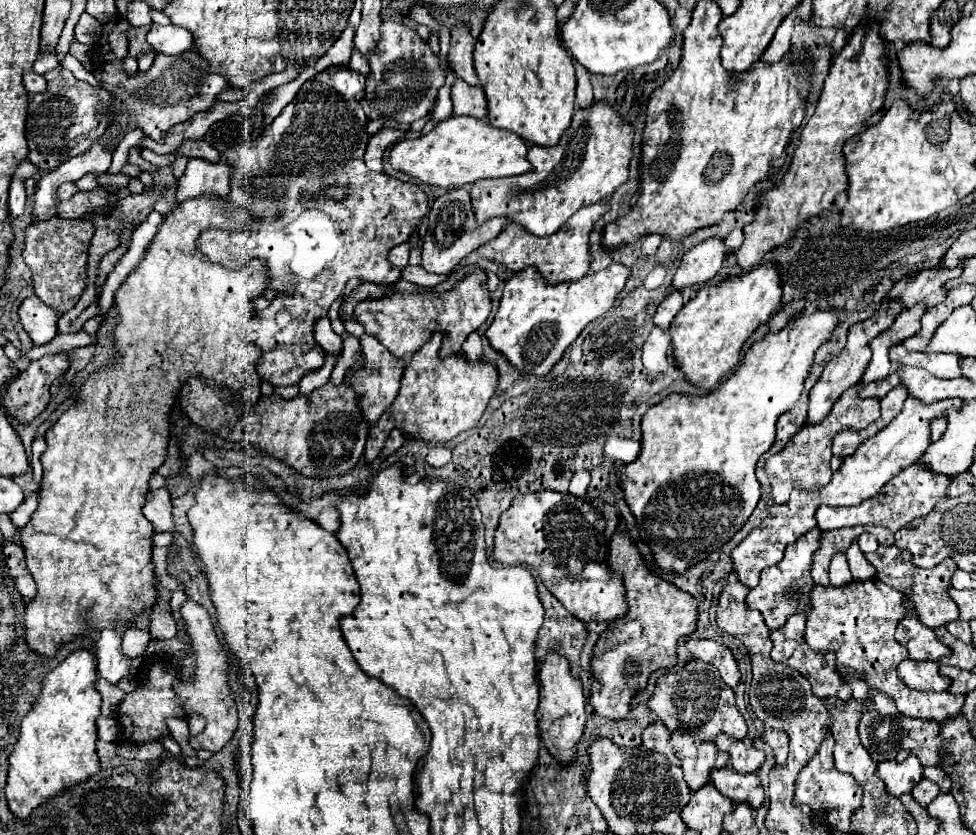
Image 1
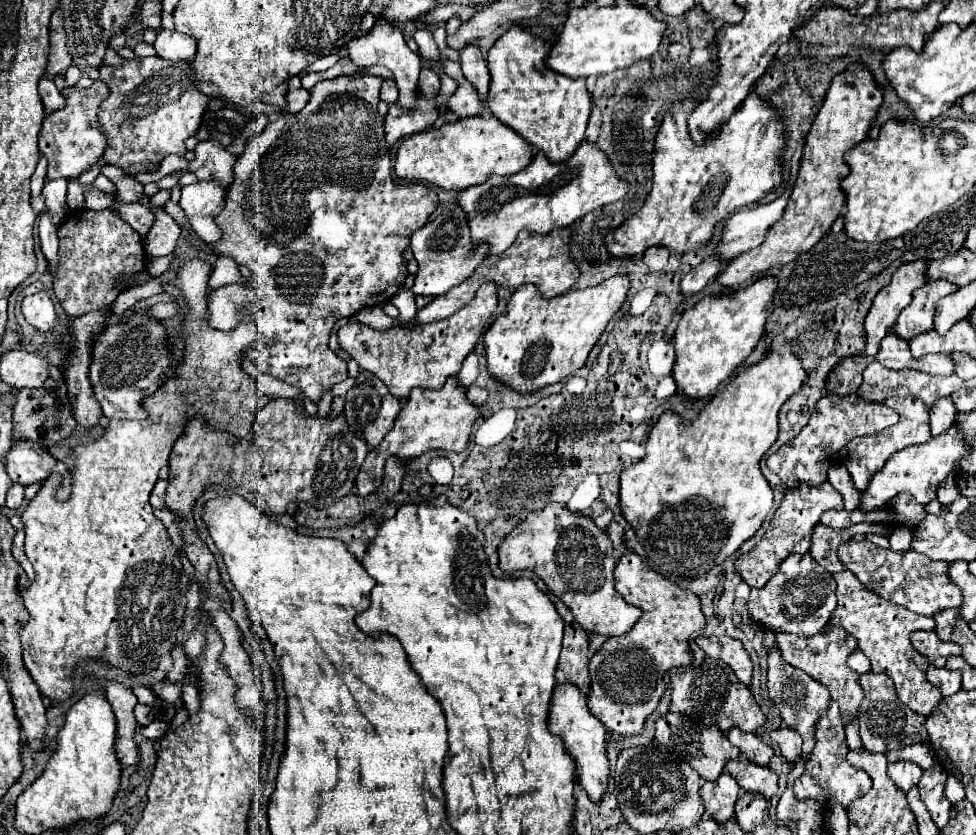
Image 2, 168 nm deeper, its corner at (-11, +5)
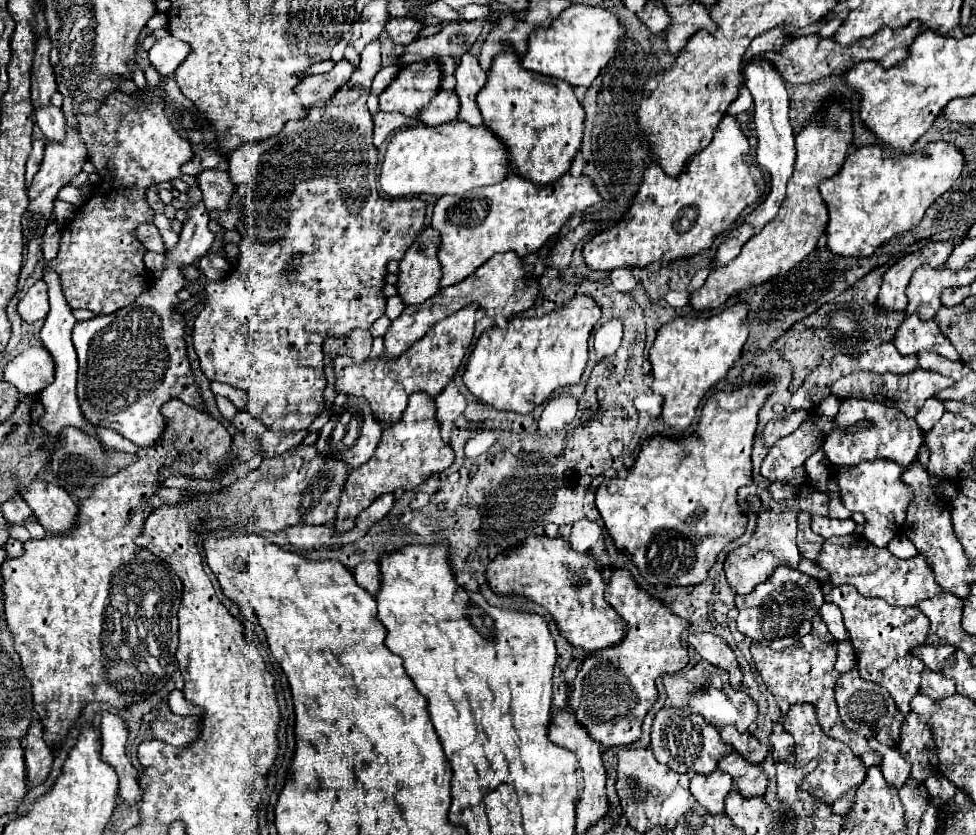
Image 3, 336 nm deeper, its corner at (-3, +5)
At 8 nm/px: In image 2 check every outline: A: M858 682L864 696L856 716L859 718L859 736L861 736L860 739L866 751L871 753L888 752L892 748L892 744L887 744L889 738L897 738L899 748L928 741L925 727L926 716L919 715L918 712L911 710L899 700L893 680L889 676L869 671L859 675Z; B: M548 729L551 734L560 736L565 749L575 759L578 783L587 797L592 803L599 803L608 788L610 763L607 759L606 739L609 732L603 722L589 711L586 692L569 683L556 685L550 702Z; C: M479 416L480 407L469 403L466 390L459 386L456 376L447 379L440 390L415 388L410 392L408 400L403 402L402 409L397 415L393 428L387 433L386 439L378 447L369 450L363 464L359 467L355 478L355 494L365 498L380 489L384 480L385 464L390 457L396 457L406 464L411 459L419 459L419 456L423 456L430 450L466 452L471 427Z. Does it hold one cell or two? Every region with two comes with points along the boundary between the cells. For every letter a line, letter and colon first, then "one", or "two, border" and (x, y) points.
A: one
B: one
C: one

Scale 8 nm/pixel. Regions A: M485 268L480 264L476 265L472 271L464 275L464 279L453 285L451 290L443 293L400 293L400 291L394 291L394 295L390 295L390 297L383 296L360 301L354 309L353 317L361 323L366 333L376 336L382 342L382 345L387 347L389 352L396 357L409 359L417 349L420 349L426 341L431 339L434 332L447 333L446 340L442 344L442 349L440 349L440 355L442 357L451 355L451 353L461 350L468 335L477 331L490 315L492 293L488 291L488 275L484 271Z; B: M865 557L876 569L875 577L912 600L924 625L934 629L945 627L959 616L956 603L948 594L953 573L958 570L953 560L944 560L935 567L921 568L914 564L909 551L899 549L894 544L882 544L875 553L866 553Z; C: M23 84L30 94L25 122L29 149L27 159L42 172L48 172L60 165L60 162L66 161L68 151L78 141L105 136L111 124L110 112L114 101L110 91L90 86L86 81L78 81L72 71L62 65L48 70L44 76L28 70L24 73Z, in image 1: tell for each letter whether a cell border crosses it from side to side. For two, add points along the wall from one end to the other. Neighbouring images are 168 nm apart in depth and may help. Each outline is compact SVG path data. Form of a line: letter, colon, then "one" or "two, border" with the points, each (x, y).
A: one
B: one
C: two, border (44, 76), (46, 82), (45, 89), (42, 92), (35, 92), (30, 95)

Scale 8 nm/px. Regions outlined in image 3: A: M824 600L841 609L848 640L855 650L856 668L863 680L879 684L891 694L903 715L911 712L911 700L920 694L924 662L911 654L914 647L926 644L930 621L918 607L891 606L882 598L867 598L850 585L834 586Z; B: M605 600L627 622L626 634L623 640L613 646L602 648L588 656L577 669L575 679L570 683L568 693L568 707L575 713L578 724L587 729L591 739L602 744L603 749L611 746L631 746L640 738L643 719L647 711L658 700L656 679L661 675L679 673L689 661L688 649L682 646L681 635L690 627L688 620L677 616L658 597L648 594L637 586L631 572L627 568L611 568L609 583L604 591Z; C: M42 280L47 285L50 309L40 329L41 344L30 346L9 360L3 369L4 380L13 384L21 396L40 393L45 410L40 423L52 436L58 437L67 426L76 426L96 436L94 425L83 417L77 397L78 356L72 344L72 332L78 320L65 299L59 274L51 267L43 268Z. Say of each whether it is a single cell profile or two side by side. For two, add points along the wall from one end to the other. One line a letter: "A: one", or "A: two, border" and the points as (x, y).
A: one
B: one
C: two, border (41, 343), (52, 359), (54, 373), (51, 382), (39, 392)

